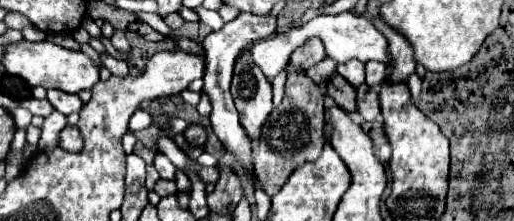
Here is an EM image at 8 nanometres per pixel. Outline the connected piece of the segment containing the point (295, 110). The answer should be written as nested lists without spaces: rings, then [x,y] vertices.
[[[293,71],[287,77],[285,85],[285,97],[281,105],[277,105],[271,115],[267,117],[267,123],[261,129],[261,137],[255,147],[255,175],[261,187],[267,195],[275,195],[281,191],[283,183],[289,179],[289,175],[297,169],[297,165],[303,165],[307,161],[315,161],[325,145],[325,95],[321,93],[319,85],[313,83],[303,71]]]

